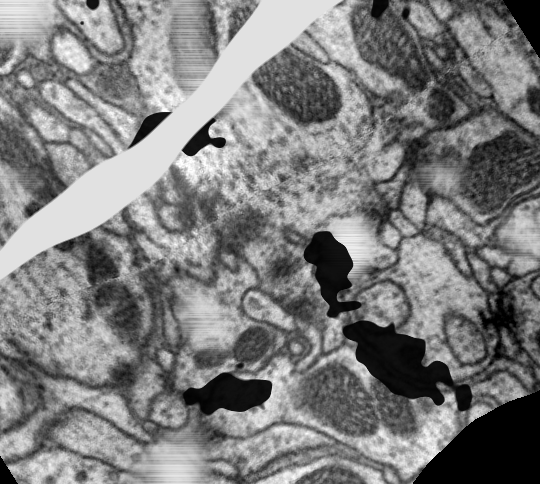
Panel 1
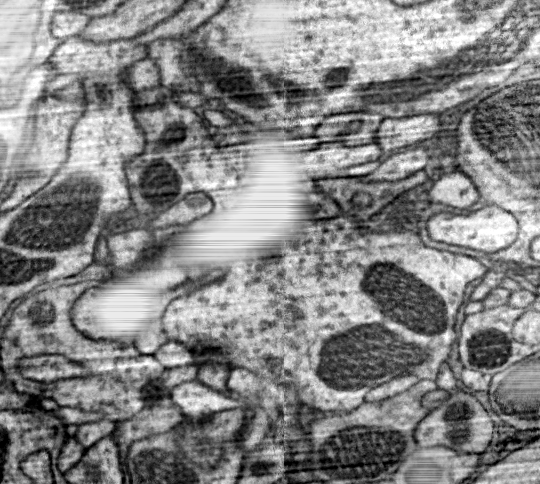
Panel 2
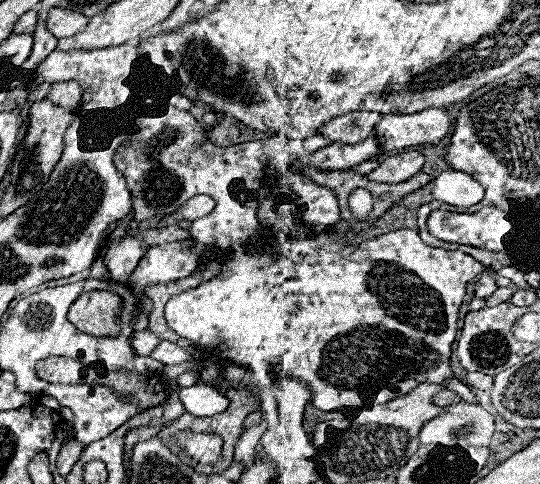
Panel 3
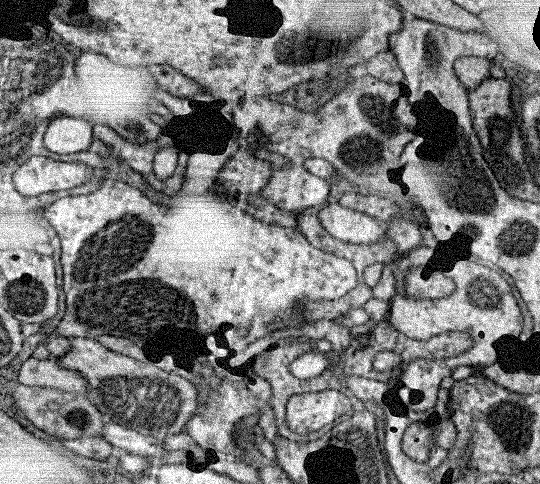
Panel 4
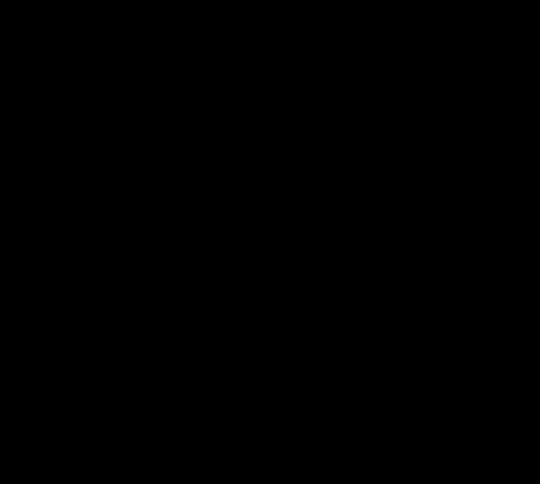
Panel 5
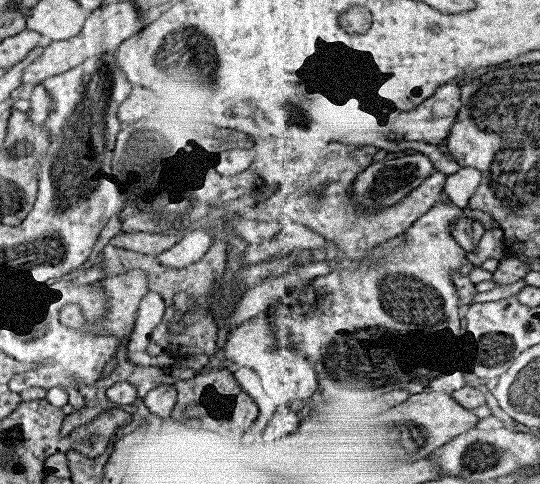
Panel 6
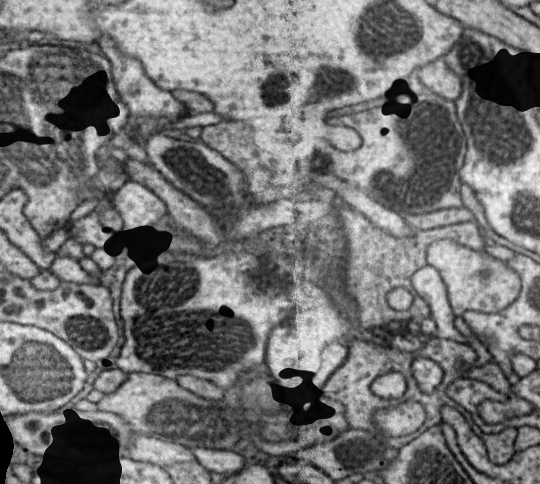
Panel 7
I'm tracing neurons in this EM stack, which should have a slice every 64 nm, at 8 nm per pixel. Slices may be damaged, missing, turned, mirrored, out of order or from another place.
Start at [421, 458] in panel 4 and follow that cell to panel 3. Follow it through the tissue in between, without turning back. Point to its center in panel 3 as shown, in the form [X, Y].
[95, 472]

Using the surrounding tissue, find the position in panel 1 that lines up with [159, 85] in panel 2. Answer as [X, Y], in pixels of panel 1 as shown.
[172, 396]

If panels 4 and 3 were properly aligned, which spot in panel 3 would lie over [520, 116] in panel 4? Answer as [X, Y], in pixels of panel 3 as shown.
[9, 140]

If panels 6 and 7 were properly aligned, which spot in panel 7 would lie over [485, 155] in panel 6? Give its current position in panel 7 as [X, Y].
[90, 139]

